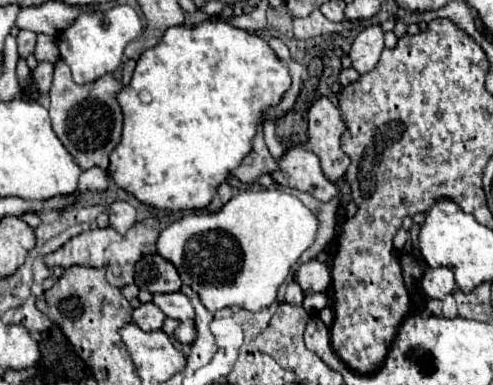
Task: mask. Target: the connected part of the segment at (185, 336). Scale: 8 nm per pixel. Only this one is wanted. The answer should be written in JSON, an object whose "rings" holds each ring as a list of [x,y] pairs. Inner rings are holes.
{"rings":[[[182,322],[182,324],[174,330],[172,338],[174,338],[176,342],[180,342],[180,344],[192,344],[194,338],[196,338],[196,328],[194,328],[194,324],[192,324],[192,322]]]}

